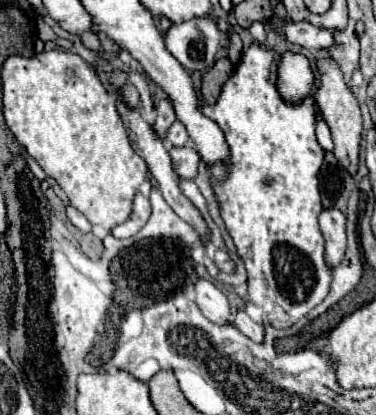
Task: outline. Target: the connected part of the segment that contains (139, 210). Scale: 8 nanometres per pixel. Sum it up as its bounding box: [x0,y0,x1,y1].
[112,192,150,238]

